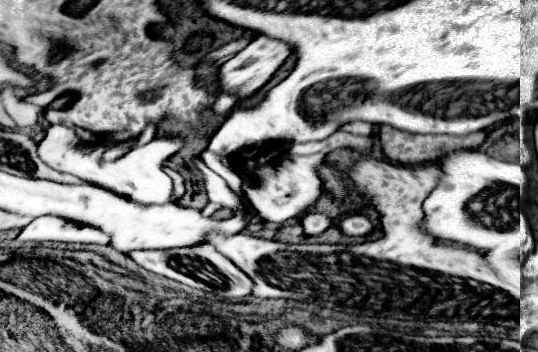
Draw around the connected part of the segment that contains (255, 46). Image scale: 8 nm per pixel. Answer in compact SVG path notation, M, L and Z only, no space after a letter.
M266 35L254 37L240 53L236 53L226 63L222 63L222 67L218 71L220 91L224 91L228 95L234 95L238 101L244 101L244 99L256 95L278 73L278 69L286 63L286 59L290 55L292 55L292 49L284 41L270 39Z

